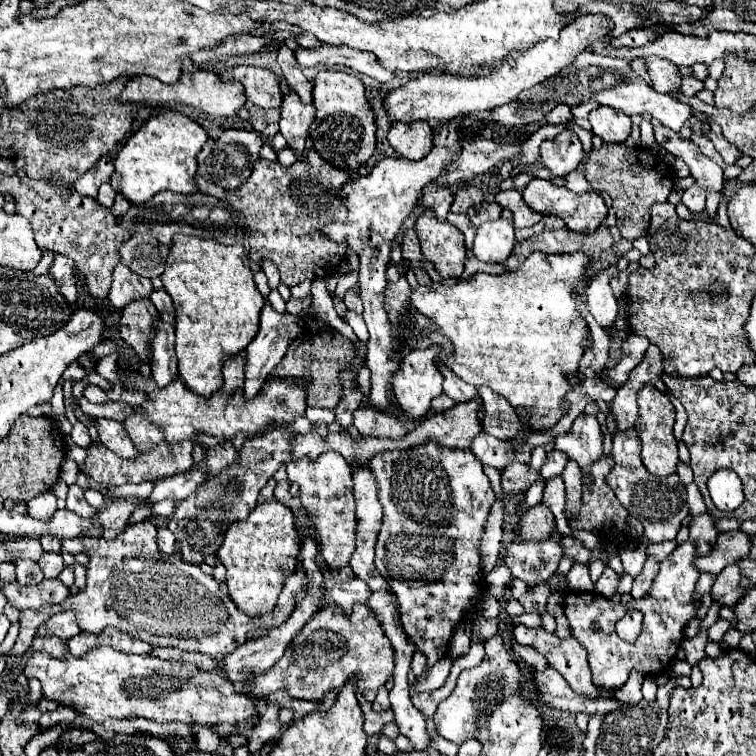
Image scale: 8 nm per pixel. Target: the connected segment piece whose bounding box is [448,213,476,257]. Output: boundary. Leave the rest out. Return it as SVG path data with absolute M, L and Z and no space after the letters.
M448 213L448 223L452 223L454 227L458 227L464 237L466 237L466 249L468 249L468 257L472 257L470 249L472 249L472 241L476 235L476 227L472 225L472 221L468 219L468 215L456 215L456 213Z

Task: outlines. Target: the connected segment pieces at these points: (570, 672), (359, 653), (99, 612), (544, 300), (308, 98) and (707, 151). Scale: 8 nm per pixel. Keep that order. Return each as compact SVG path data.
M524 625L514 629L514 637L520 645L532 645L538 653L542 653L548 665L552 665L576 693L600 697L598 687L594 687L590 677L586 649L574 637L560 639L556 633L548 633L544 627L530 629Z
M358 603L354 605L352 617L348 619L342 609L328 605L326 609L318 611L318 615L310 619L310 623L306 623L306 627L294 637L294 643L286 647L286 655L282 655L282 659L270 671L258 675L256 679L252 679L252 683L248 683L244 695L258 703L270 693L286 689L294 699L320 701L328 691L336 691L348 679L352 679L352 675L358 675L354 677L356 687L372 703L378 687L382 687L392 677L392 669L394 649L372 611L366 605Z
M142 521L142 523L132 523L130 527L126 527L122 533L116 535L116 539L106 541L106 539L96 539L96 537L84 537L84 545L90 551L90 563L88 563L88 581L86 587L82 591L78 591L76 595L68 597L64 603L58 605L50 605L50 607L42 607L42 609L26 609L20 611L20 637L16 641L16 645L12 647L12 651L4 657L20 657L28 651L32 637L36 635L36 629L40 627L40 623L46 621L46 617L58 613L58 611L66 611L72 609L76 613L78 625L82 631L86 633L100 633L106 625L114 625L116 629L120 629L122 633L128 633L132 637L138 637L154 647L178 647L182 651L196 651L202 655L210 655L210 657L226 657L230 655L236 647L240 647L246 639L248 633L256 633L262 629L270 629L276 625L282 625L294 607L294 595L296 591L302 589L302 579L304 579L304 569L298 569L296 573L292 573L286 579L284 591L278 597L276 607L266 613L260 615L256 619L248 617L246 613L238 611L238 607L232 603L232 599L220 591L218 581L212 575L206 575L198 565L190 565L190 567L174 567L174 563L170 563L170 559L166 559L166 555L162 555L162 551L158 551L156 545L156 527L150 521Z
M530 253L516 271L502 275L492 273L474 273L466 281L458 281L452 287L444 287L438 281L432 281L430 287L418 285L410 291L410 305L416 313L434 321L438 331L452 341L452 355L442 361L454 375L462 381L476 387L490 387L496 395L504 397L514 409L524 409L530 419L530 429L554 427L558 419L566 413L562 409L566 393L572 385L566 379L566 373L578 371L582 359L582 343L590 339L588 323L578 313L576 303L586 301L586 281L582 275L590 259L582 253Z
M294 57L290 61L282 63L282 75L284 75L288 87L294 93L298 93L298 97L302 99L302 103L312 103L312 83L304 77L304 73L298 67L298 63L296 63Z
M692 131L690 139L699 147L700 151L704 153L706 157L710 157L712 161L716 161L716 163L718 163L722 169L726 169L726 163L722 161L720 153L714 149L714 145L712 145L712 143L706 139L706 136L698 135Z

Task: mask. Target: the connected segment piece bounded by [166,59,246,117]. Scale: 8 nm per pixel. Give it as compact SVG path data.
M182 59L182 75L180 75L178 83L172 83L170 87L166 85L166 103L170 103L170 101L186 103L212 117L234 117L238 113L238 109L246 105L246 95L244 95L244 89L240 83L222 81L216 73L196 67L190 59Z

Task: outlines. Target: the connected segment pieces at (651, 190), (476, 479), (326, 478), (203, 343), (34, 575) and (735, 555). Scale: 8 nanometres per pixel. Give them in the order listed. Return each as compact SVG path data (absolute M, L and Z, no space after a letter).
M602 143L602 147L592 149L588 159L584 161L584 177L592 189L610 195L612 207L616 211L616 227L628 241L646 235L650 225L650 207L654 203L668 201L668 195L676 185L674 169L660 155L642 147L630 149L624 143Z
M424 443L412 449L384 451L370 461L370 469L376 475L378 497L384 507L374 563L378 573L388 581L390 591L396 595L404 631L412 643L428 657L428 671L446 655L456 625L464 619L464 615L472 611L472 605L482 603L482 587L478 585L482 583L478 547L496 495L482 471L482 463L470 449L460 451L438 447L436 443Z
M328 451L320 455L316 461L304 457L298 461L290 461L286 465L288 479L300 485L298 499L310 513L316 523L316 533L320 535L322 555L326 563L334 569L342 569L348 565L350 555L354 553L354 537L356 537L356 519L354 519L353 481L350 465L336 451Z
M176 235L174 245L170 247L170 255L164 265L162 283L176 307L176 357L178 357L178 371L182 381L190 391L202 397L210 397L214 391L222 387L222 363L226 357L232 357L246 349L246 345L258 333L258 319L266 299L256 289L250 271L250 259L242 245L222 245L218 241L200 239L200 237L186 237Z
M20 559L16 563L16 583L20 585L38 585L44 581L42 569L38 567L36 561L30 559Z
M742 531L720 533L708 555L694 559L694 567L698 567L700 573L718 575L726 565L738 563L742 557L746 557L748 551L750 551L750 537L746 533Z

